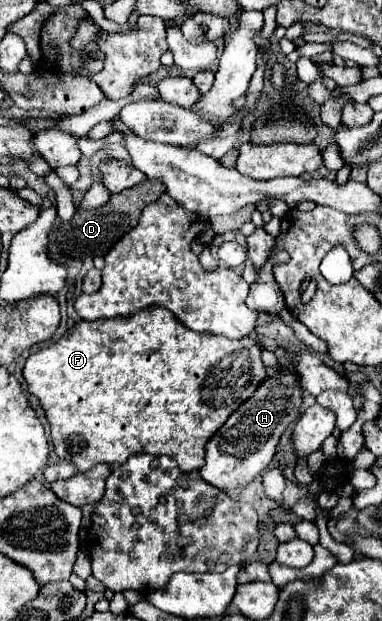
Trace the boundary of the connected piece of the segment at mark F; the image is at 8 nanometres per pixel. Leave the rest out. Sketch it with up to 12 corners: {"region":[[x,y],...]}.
{"region":[[166,307],[24,365],[56,455],[184,473],[268,377]]}

